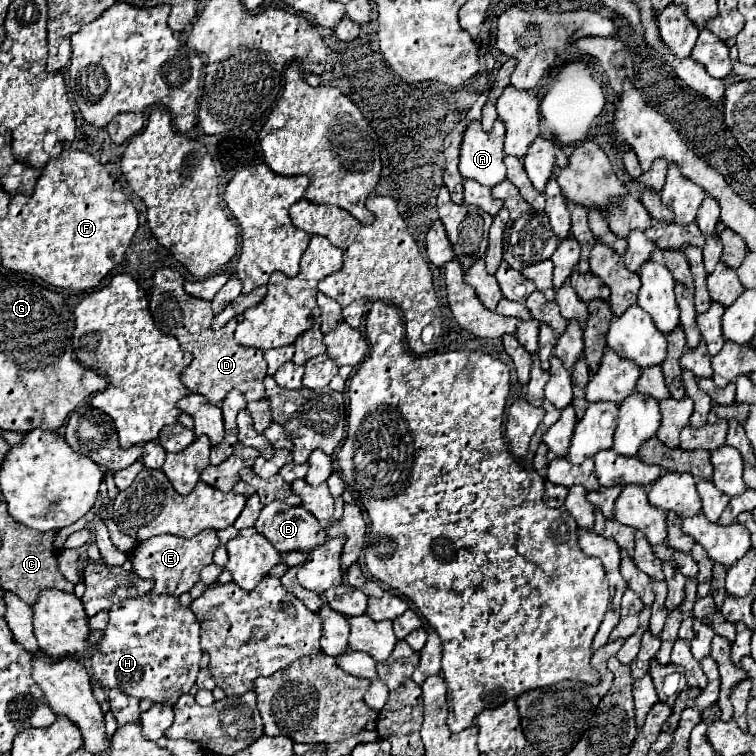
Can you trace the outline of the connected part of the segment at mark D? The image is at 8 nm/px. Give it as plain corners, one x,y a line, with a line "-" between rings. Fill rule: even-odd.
161,268
153,276
153,288
149,296
149,312
157,328
165,334
175,336
181,342
181,348
193,354
193,362
181,374
183,384
191,392
203,394
215,406
221,406
221,400
225,400
227,392
231,388
237,388
247,400
247,410
255,420
255,430
263,432
265,428
269,428
269,422
273,422
269,402
265,402
267,396
265,396
263,380
267,376
267,364
263,352
257,348
245,348
235,342
233,332
237,324
243,320
241,316
233,318
221,330
211,330
211,322
213,322
211,302
187,296
187,292
183,290
183,282
185,280
179,272
171,268

